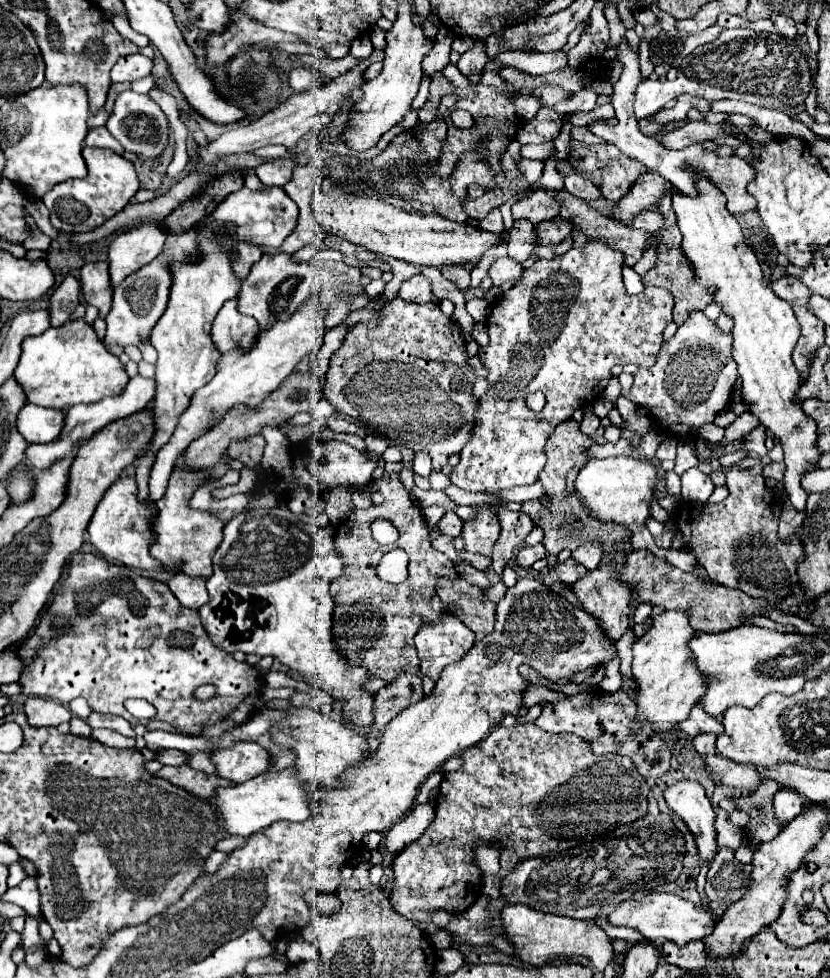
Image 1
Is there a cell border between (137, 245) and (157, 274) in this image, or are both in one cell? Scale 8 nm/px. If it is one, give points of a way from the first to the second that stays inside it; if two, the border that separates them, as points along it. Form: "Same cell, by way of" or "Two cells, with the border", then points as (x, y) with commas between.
Two cells, with the border (112, 287), (118, 286), (125, 278), (128, 278), (131, 274), (137, 272), (139, 268), (146, 266), (157, 258), (163, 251), (165, 242), (170, 235)

